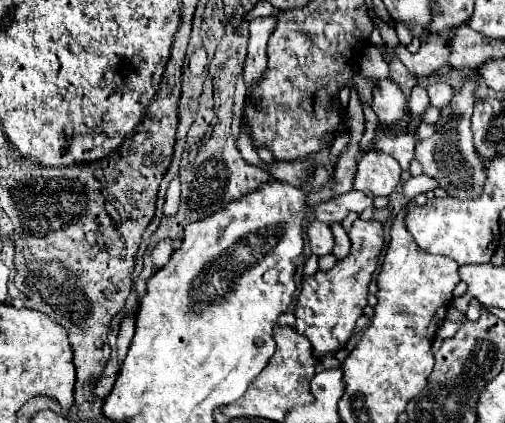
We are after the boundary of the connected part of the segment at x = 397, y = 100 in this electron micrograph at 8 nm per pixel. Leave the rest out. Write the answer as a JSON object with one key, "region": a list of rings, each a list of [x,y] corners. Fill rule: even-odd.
{"region":[[[390,78],[378,80],[374,92],[372,92],[372,108],[382,124],[394,126],[402,120],[402,116],[408,112],[408,100],[400,86],[392,82]]]}

